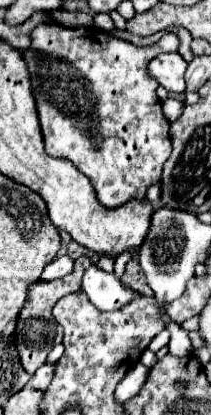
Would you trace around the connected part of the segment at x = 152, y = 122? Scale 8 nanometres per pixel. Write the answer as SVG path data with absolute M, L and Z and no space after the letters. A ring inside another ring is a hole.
M43 22L33 30L31 46L21 52L31 74L47 152L51 156L69 158L75 168L91 180L97 200L107 208L123 206L133 198L145 198L147 188L161 182L163 164L171 154L171 122L163 114L161 100L155 94L157 82L149 78L147 66L155 54L177 52L177 48L179 36L173 32L165 32L163 38L151 46L135 46L95 26L67 28L57 22Z

